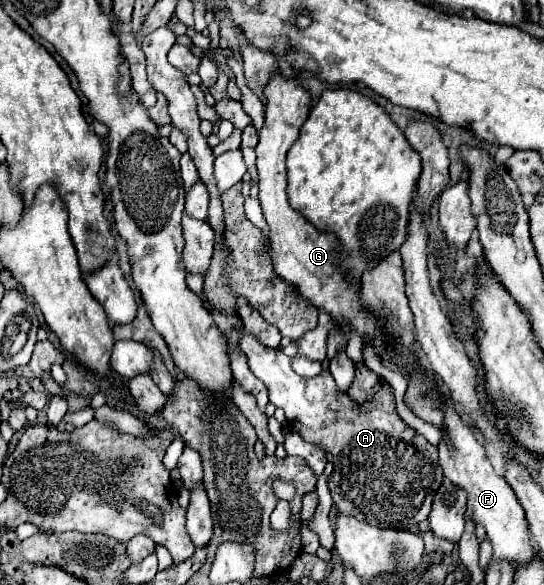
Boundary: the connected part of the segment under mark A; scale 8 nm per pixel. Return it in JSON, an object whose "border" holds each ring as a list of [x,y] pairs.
{"border":[[[241,334],[239,348],[247,356],[251,372],[267,386],[269,402],[285,410],[291,428],[305,442],[319,442],[333,454],[333,474],[329,476],[329,490],[333,496],[333,504],[337,506],[337,516],[353,516],[371,526],[393,530],[411,530],[417,522],[427,518],[431,500],[443,480],[443,472],[437,460],[437,448],[431,446],[421,434],[409,428],[395,414],[395,400],[391,392],[379,388],[373,400],[359,410],[345,392],[337,390],[335,380],[329,372],[323,370],[315,378],[303,378],[297,372],[293,372],[291,358],[287,358],[281,348],[267,348],[253,334]]]}

